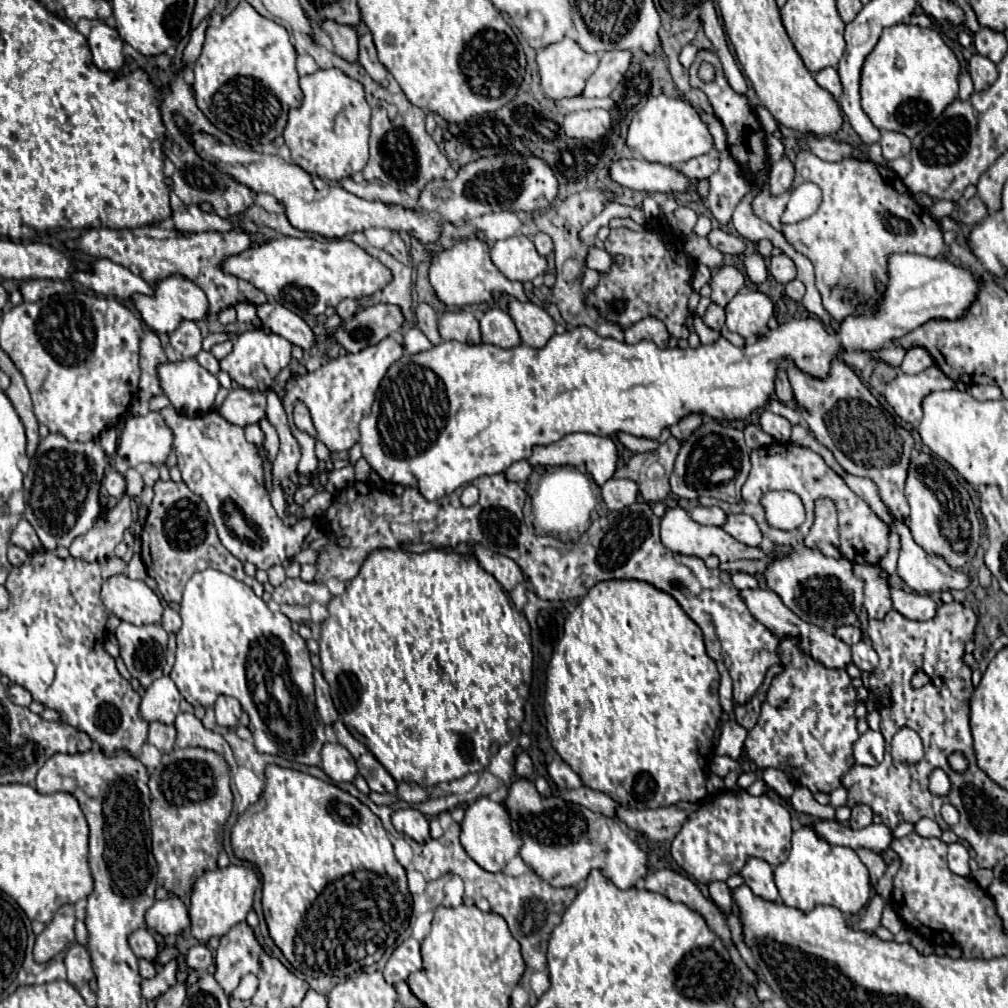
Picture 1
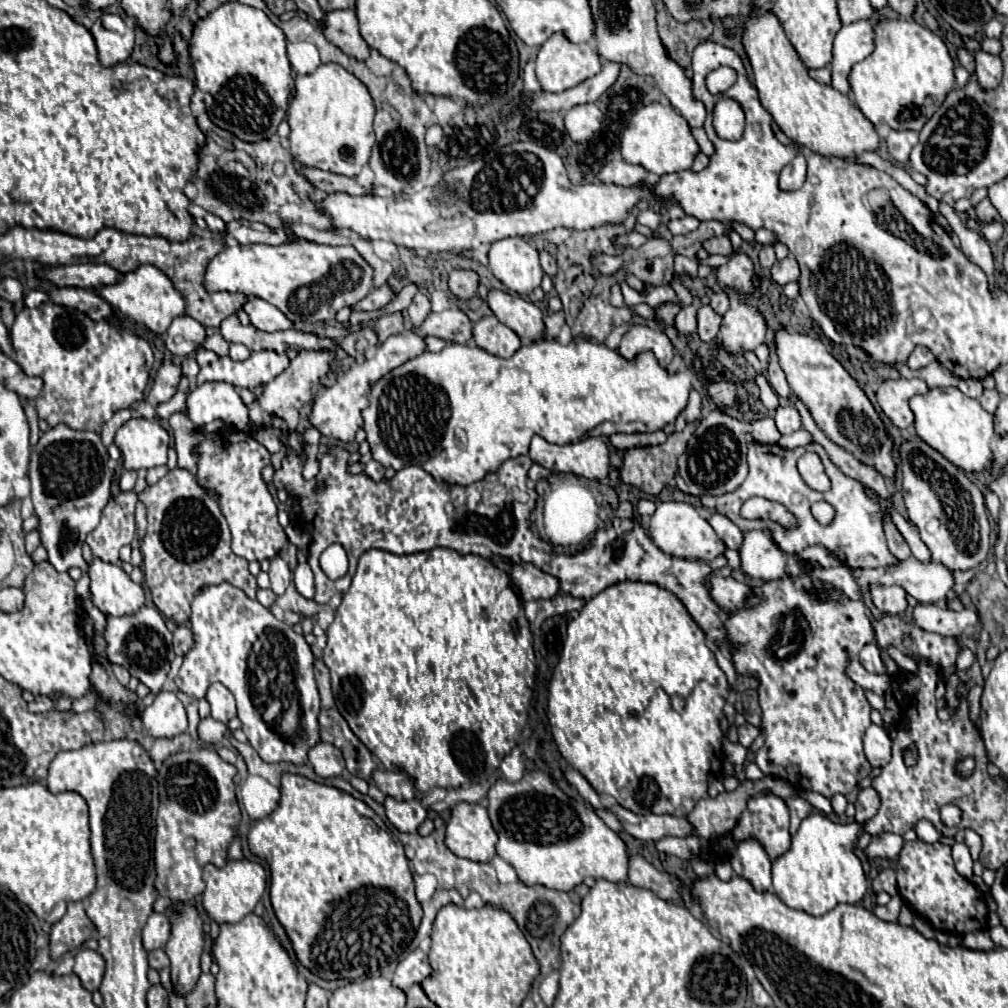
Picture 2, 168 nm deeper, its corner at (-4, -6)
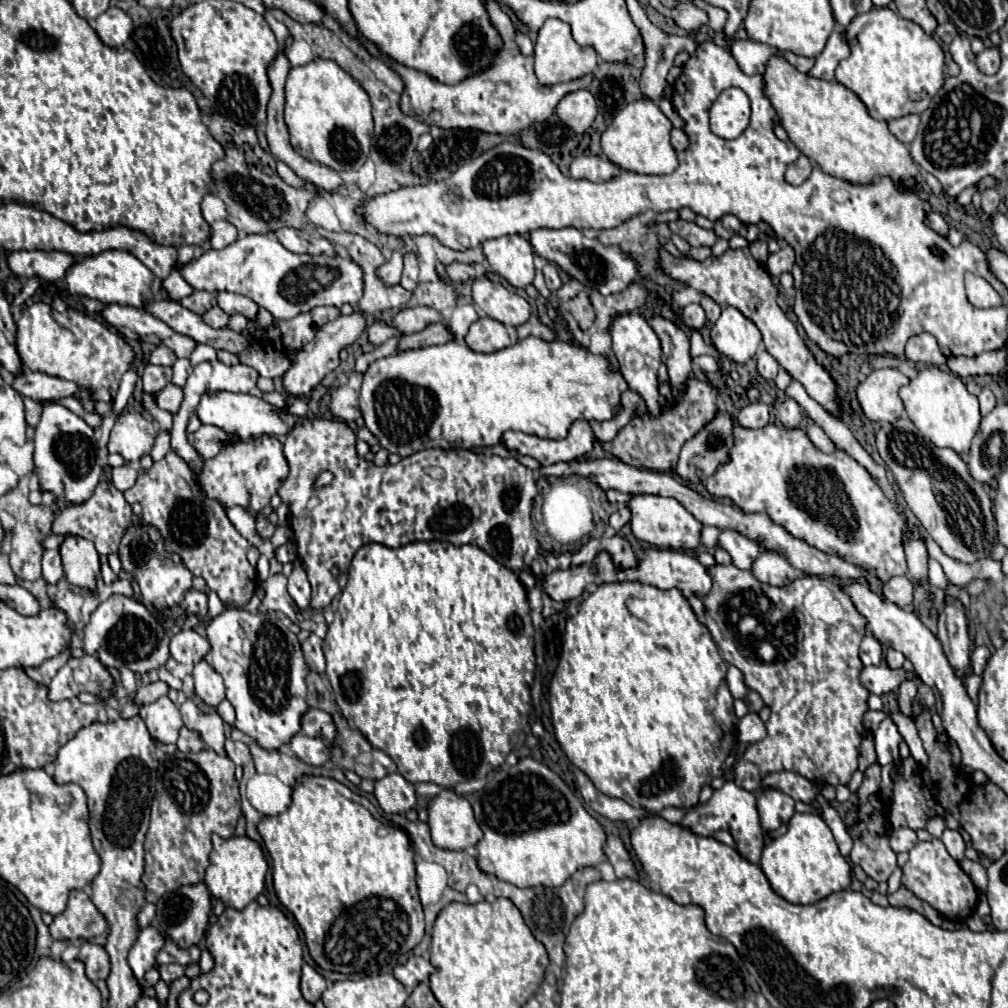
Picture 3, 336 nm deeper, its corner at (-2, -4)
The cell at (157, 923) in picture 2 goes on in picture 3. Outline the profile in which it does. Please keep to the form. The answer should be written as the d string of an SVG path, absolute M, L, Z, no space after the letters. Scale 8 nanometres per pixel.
M150 924L150 926L146 926L146 928L138 934L138 940L136 940L136 944L130 948L130 954L128 954L128 964L130 964L132 972L134 972L134 976L138 978L138 982L142 984L142 992L148 994L148 996L154 996L154 990L148 990L148 988L144 986L144 974L154 966L156 954L158 954L158 950L160 950L160 948L164 946L164 942L166 942L164 936L166 936L166 934L164 934L158 926Z

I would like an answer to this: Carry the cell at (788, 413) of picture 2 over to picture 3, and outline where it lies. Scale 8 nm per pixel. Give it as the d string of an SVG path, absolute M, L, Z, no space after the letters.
M788 398L778 406L778 420L784 428L800 428L804 424L804 416L796 400Z

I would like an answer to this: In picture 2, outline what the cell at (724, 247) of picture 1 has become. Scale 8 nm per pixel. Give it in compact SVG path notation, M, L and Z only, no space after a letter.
M718 236L718 238L710 238L704 242L704 248L708 254L724 254L730 256L732 254L732 244L728 240L728 236Z

